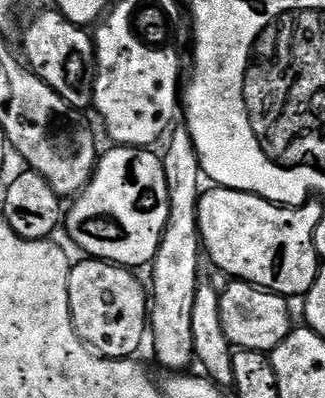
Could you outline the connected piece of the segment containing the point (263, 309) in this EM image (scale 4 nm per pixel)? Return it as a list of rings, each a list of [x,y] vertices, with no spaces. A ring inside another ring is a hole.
[[[233,279],[226,289],[220,290],[220,295],[219,319],[223,319],[223,335],[227,335],[229,344],[236,348],[272,354],[273,349],[279,347],[279,343],[283,343],[295,328],[289,314],[290,302],[280,293]]]

